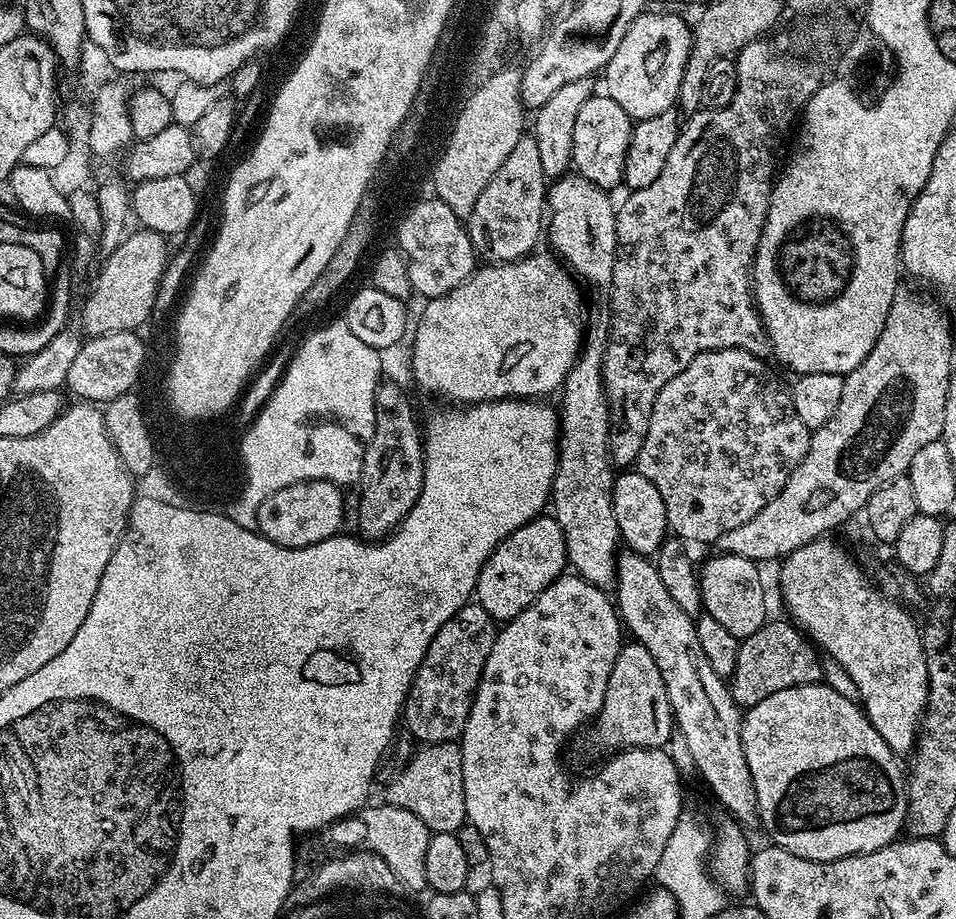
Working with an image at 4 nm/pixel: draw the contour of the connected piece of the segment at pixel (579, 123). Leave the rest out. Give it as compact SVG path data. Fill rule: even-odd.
M594 94L589 100L582 102L582 110L578 110L578 119L574 121L572 168L595 188L612 190L616 183L619 185L624 179L626 154L633 127L632 117L606 94Z

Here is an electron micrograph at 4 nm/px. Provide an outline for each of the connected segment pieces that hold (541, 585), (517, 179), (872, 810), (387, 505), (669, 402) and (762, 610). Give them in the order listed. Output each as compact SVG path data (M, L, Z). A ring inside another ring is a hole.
M541 514L514 530L490 554L476 579L475 603L480 604L497 622L512 620L530 606L565 571L568 564L562 526L555 516Z
M525 134L518 138L506 162L498 166L498 174L490 178L486 190L478 194L478 202L474 202L474 210L466 218L468 236L485 261L508 264L512 260L523 260L533 255L535 248L532 247L542 240L545 220L546 177L540 141L535 135Z
M823 682L778 690L743 713L740 733L756 791L759 827L768 831L775 847L790 850L798 858L830 862L885 848L901 835L908 809L906 776L902 768L900 772L896 753L886 746L857 701L842 698Z
M385 379L376 388L374 402L374 434L366 446L362 470L358 481L360 488L361 537L375 542L391 536L404 521L404 516L418 502L424 481L424 450L422 428L416 424L407 391Z
M723 348L703 352L694 358L694 362L690 362L690 366L686 366L686 370L682 370L682 374L670 378L670 382L662 386L654 402L654 410L650 414L650 430L646 430L646 442L642 442L642 450L638 454L634 468L642 474L642 478L654 482L658 494L662 494L662 502L666 502L669 529L685 542L693 540L696 544L712 546L715 545L719 536L726 534L726 530L734 530L750 522L750 518L754 518L754 514L758 514L762 506L766 506L766 502L770 502L779 494L782 486L786 486L790 474L794 474L794 470L802 462L802 458L806 458L806 450L812 441L812 432L806 426L806 422L798 418L798 410L794 410L791 391L780 385L779 378L774 373L768 372L764 363L761 357L741 348Z
M712 554L699 569L700 602L707 615L722 622L737 638L752 636L769 619L768 604L764 601L764 580L757 561L734 554Z

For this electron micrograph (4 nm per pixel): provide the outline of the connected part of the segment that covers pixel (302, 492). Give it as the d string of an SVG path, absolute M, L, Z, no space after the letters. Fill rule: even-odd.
M304 480L300 484L291 484L266 498L262 506L258 506L256 528L261 536L283 548L301 548L314 546L314 542L322 542L326 538L337 535L341 531L340 523L344 520L344 496L339 487L328 480Z

